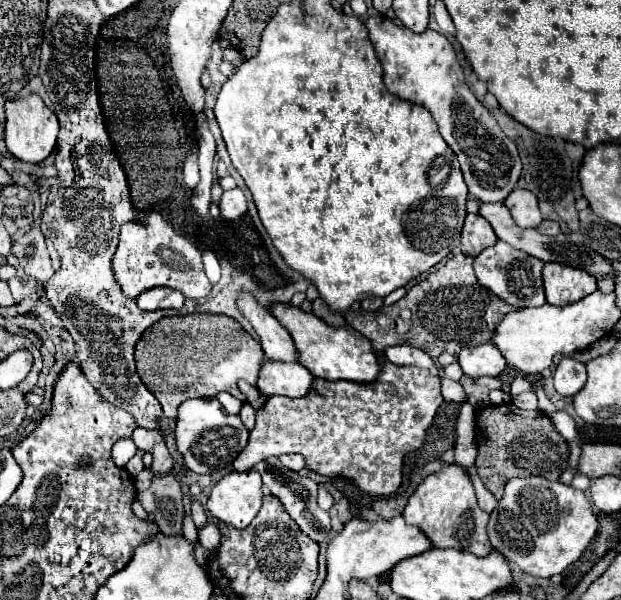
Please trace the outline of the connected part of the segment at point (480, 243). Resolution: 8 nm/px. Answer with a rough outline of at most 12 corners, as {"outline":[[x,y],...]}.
{"outline":[[467,214],[461,252],[477,256],[497,240],[481,214]]}

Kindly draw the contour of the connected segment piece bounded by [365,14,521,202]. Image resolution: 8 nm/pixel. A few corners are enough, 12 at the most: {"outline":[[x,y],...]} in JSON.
{"outline":[[365,28],[387,90],[431,112],[469,194],[505,200],[521,158],[449,40]]}

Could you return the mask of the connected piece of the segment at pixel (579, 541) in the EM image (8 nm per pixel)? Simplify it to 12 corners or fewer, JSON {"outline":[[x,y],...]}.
{"outline":[[513,478],[489,516],[497,552],[551,578],[597,532],[583,490]]}

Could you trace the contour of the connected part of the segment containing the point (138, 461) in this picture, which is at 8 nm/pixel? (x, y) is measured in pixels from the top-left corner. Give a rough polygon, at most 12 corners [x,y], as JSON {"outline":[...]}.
{"outline":[[143,450],[127,462],[125,470],[129,474],[139,474],[147,470],[143,464]]}

